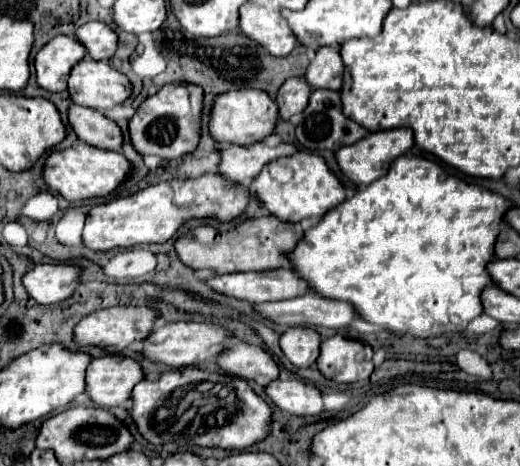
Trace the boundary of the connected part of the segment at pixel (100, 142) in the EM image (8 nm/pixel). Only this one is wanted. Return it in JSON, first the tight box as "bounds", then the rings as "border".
{"bounds":[68,103,122,151],"border":[[[72,103],[68,107],[68,123],[78,135],[78,139],[84,141],[86,145],[92,145],[98,149],[110,149],[110,151],[122,149],[122,133],[118,125],[106,119],[98,111]]]}

